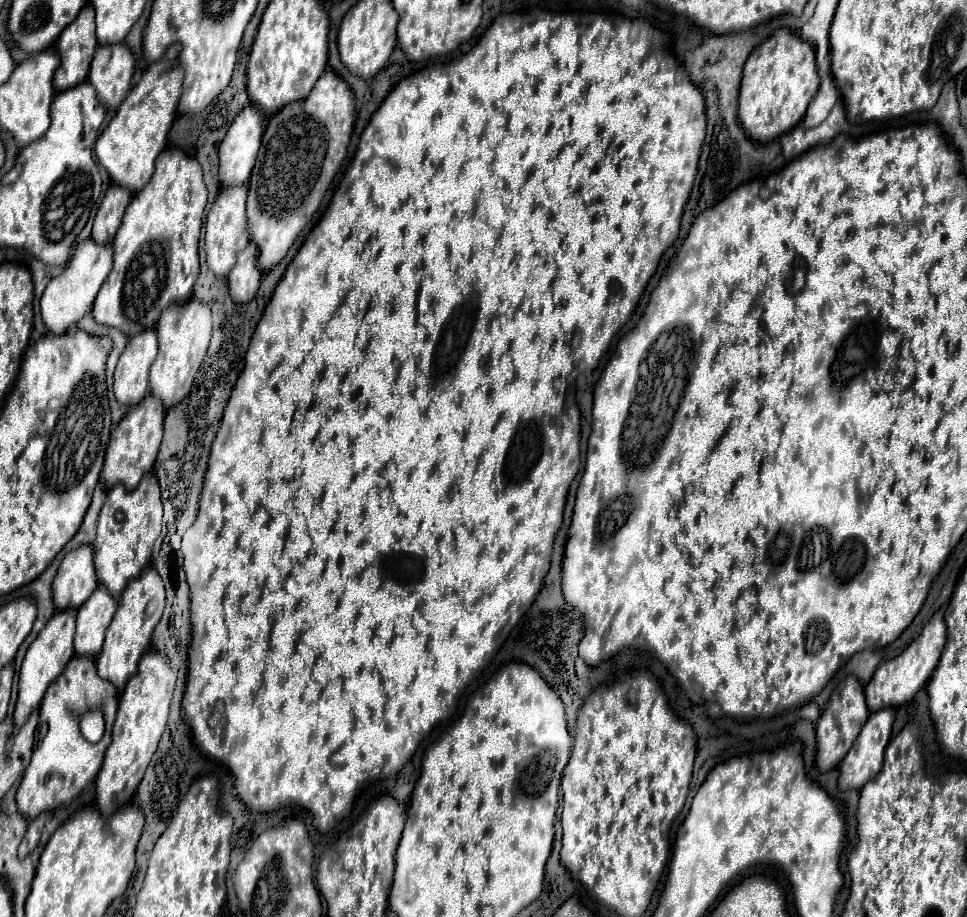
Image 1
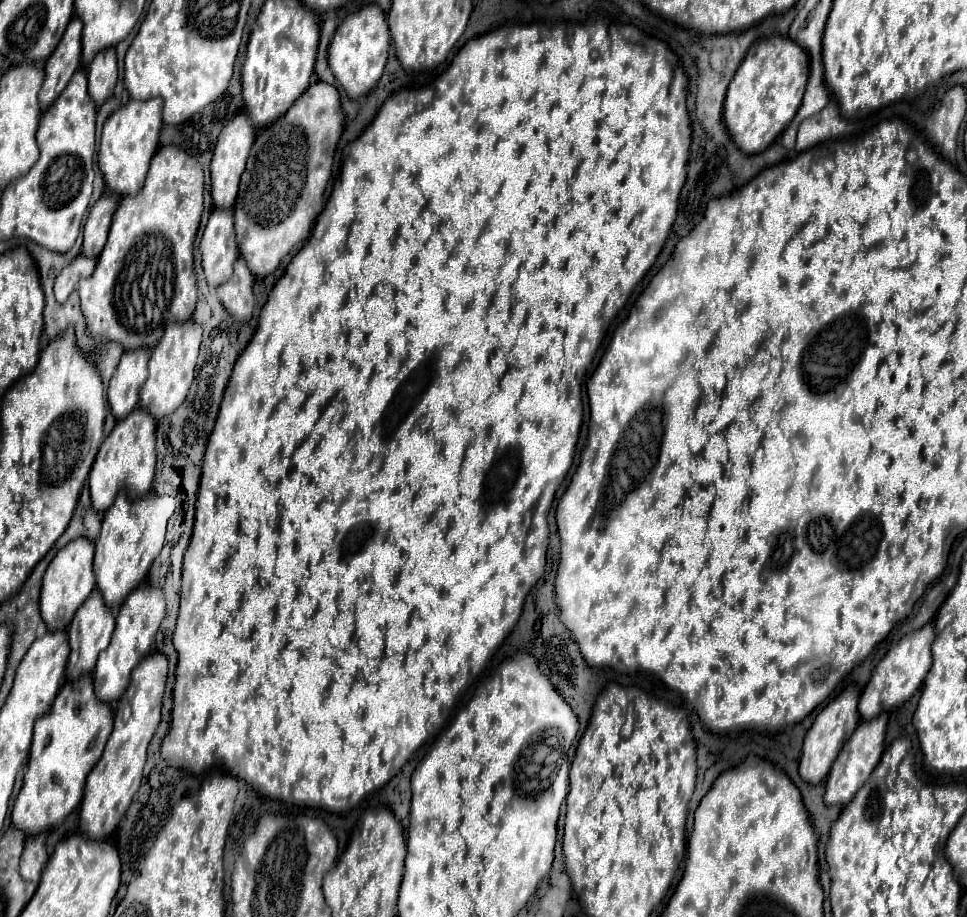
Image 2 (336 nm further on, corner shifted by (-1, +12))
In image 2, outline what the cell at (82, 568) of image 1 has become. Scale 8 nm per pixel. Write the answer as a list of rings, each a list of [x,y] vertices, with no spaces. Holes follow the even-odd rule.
[[[85,537],[67,543],[55,559],[49,563],[43,589],[41,589],[41,617],[49,629],[67,627],[75,611],[83,605],[85,597],[95,589],[95,571],[93,571],[93,543]]]

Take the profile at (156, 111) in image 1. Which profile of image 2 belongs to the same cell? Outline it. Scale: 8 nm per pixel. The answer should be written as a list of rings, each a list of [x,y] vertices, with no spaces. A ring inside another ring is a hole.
[[[155,99],[127,103],[119,107],[103,125],[99,143],[99,169],[105,177],[107,189],[117,195],[137,195],[143,189],[149,161],[159,147],[159,131],[163,125],[163,103],[153,101]]]

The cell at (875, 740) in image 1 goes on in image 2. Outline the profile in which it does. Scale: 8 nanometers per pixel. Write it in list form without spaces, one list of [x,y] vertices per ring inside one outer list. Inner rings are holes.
[[[879,713],[873,721],[861,721],[859,727],[855,729],[853,737],[843,745],[843,749],[841,749],[841,753],[839,753],[837,761],[833,763],[829,777],[827,777],[827,787],[825,787],[825,795],[823,795],[825,805],[847,805],[855,797],[859,787],[869,779],[873,769],[881,761],[887,719],[889,719],[887,713]]]

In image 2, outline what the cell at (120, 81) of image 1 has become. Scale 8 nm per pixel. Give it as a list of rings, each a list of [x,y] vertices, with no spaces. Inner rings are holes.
[[[103,49],[93,57],[87,71],[89,79],[89,97],[95,105],[103,105],[107,97],[111,97],[117,83],[117,59],[115,49]]]

